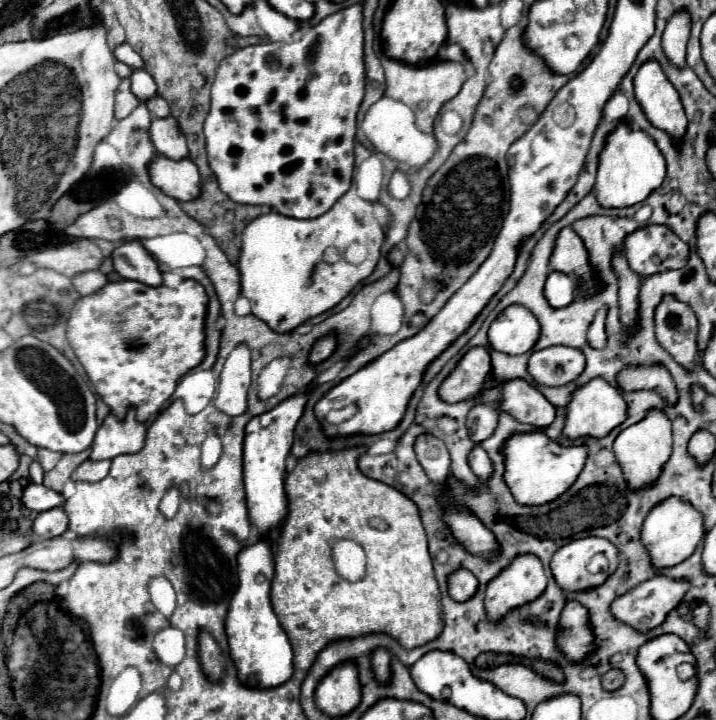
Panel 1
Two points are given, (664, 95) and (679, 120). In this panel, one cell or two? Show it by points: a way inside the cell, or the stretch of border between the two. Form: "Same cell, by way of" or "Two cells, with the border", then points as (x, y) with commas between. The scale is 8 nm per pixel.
Same cell, by way of (670, 109)

